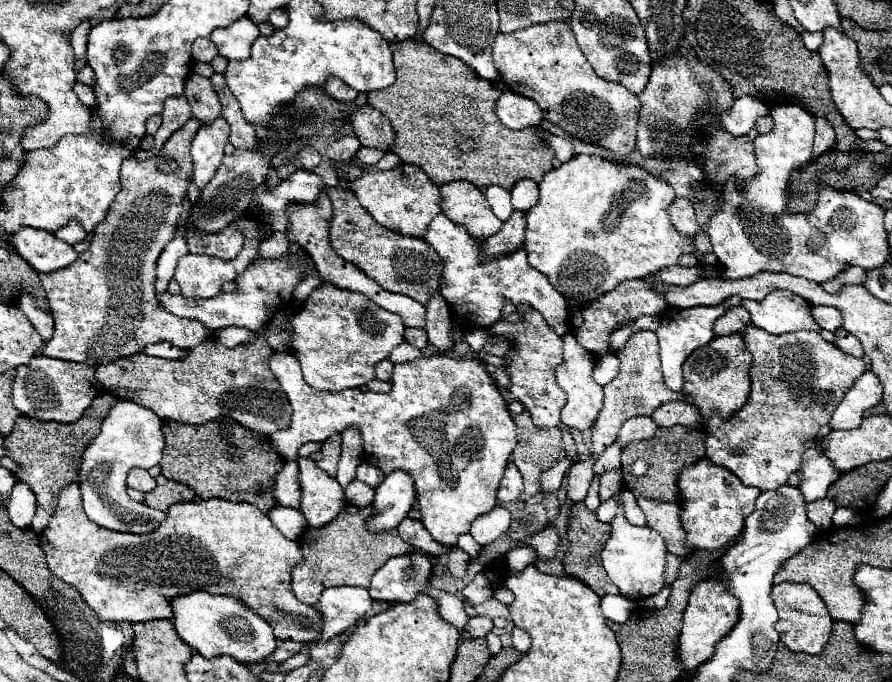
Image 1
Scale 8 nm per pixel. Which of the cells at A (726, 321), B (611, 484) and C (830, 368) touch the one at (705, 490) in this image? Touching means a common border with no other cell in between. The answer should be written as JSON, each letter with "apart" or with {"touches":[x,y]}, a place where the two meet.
{"A":"apart","B":"apart","C":{"touches":[733,474]}}

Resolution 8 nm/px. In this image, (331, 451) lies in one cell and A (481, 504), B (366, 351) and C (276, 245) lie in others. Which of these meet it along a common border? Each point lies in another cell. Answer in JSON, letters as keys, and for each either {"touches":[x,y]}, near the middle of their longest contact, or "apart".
{"A":{"touches":[331,435]},"B":"apart","C":"apart"}

